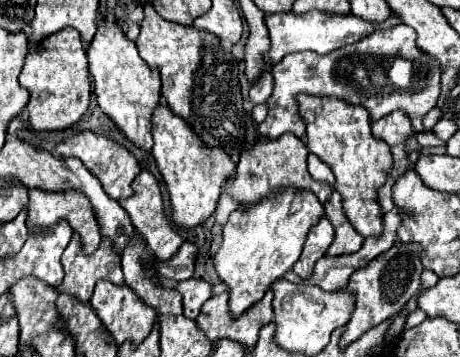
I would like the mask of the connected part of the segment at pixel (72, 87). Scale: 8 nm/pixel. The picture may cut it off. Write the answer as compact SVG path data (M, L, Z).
M63 29L55 37L47 37L47 49L43 53L27 53L19 83L29 91L29 123L35 131L59 131L67 129L81 119L89 107L91 83L89 83L89 63L75 29Z

